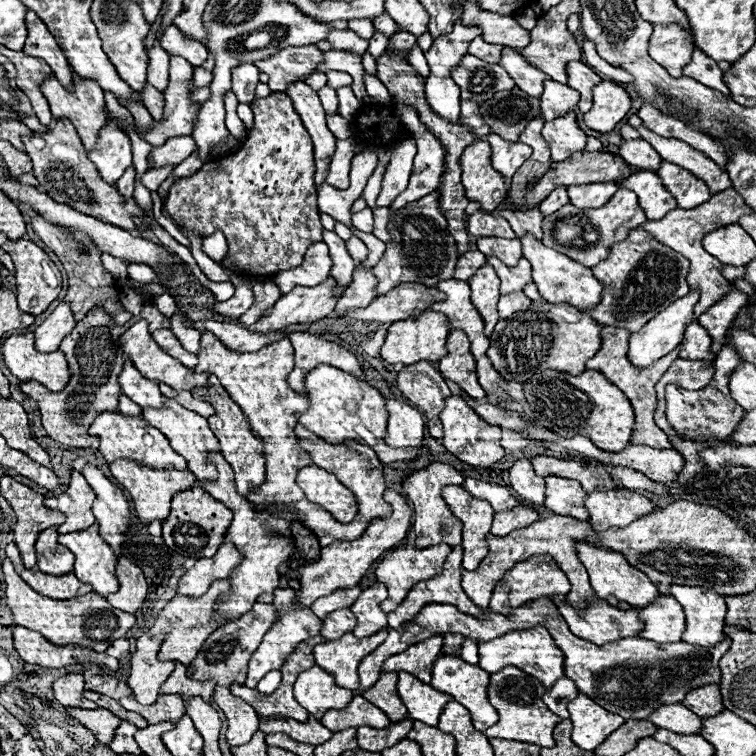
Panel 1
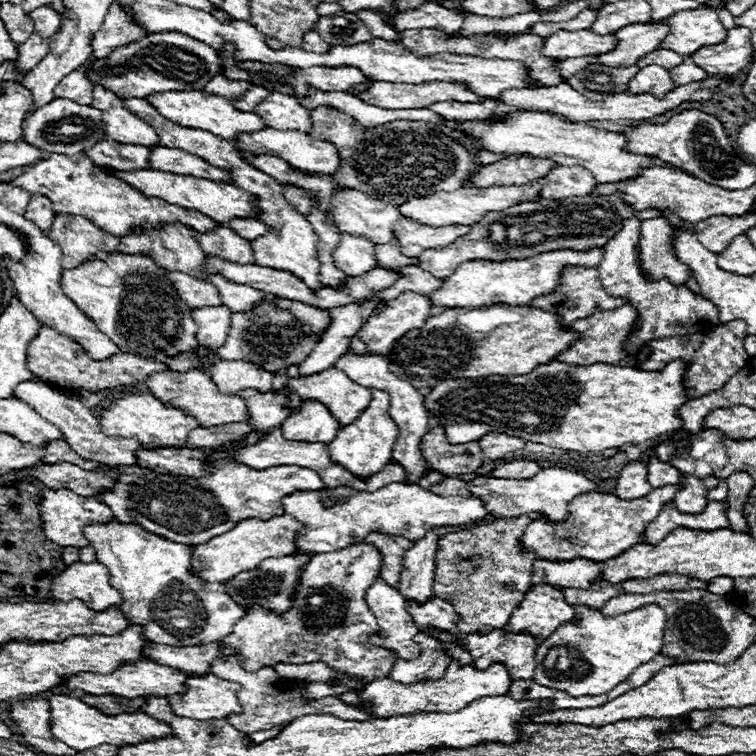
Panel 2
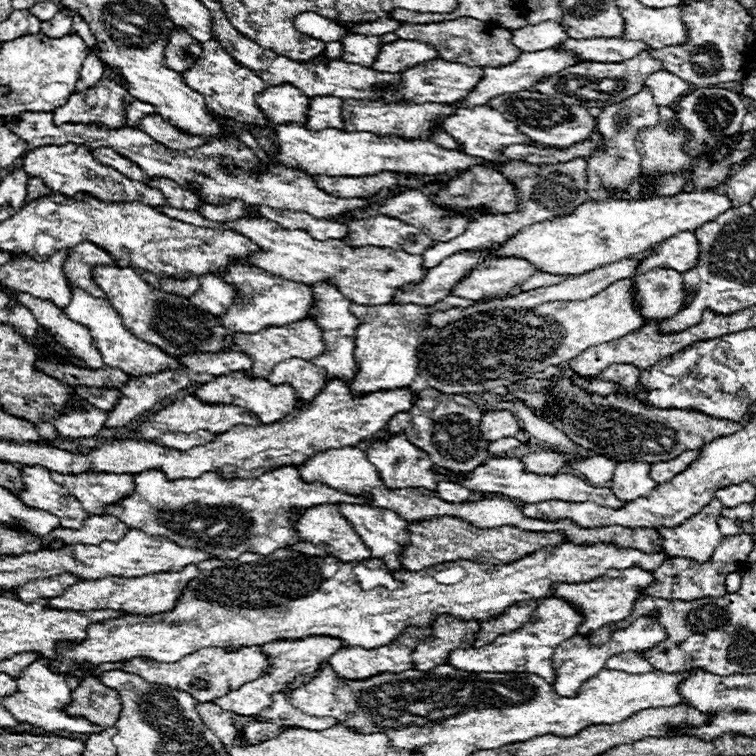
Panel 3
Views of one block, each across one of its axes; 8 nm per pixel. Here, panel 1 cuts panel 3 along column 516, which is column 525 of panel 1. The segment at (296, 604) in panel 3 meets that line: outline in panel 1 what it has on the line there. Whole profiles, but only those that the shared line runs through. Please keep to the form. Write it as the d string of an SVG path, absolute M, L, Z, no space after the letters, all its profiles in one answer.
M532 556L524 562L518 562L500 578L490 600L490 610L498 614L510 614L510 610L522 606L524 602L538 600L544 596L554 596L554 594L568 594L568 592L570 592L570 582L566 574L558 568L558 564L550 556Z

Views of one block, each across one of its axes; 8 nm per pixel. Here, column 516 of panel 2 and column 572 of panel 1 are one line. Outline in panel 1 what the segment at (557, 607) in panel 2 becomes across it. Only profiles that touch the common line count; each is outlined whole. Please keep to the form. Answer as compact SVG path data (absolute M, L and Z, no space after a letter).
M566 596L552 598L568 622L570 630L584 640L590 640L598 646L606 642L614 642L628 636L638 636L642 630L642 622L638 620L638 610L618 610L608 602L602 602L598 596L588 598L584 610L574 610L568 606Z

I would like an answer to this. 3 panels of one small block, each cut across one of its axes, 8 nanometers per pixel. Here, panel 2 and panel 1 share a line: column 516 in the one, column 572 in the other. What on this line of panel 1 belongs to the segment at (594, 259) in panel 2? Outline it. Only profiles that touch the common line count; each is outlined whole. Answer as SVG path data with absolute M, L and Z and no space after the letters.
M524 234L520 238L522 242L522 252L524 252L524 258L532 264L532 278L534 278L534 284L538 286L538 292L540 296L550 302L550 304L560 304L560 302L566 302L566 304L572 304L580 310L586 310L586 308L592 308L600 302L602 298L602 284L594 278L592 270L582 266L580 262L544 246L540 240L536 240L532 234Z

